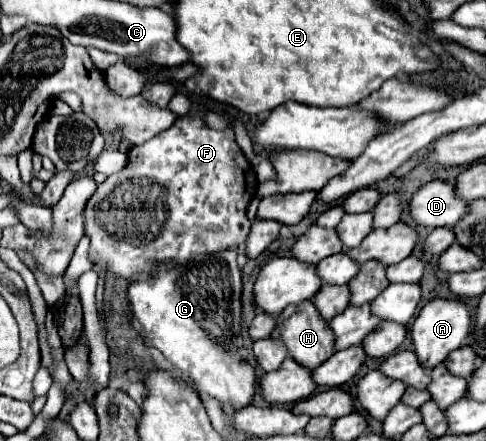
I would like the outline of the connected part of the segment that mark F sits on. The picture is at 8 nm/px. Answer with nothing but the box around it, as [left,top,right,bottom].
[85,115,257,279]

